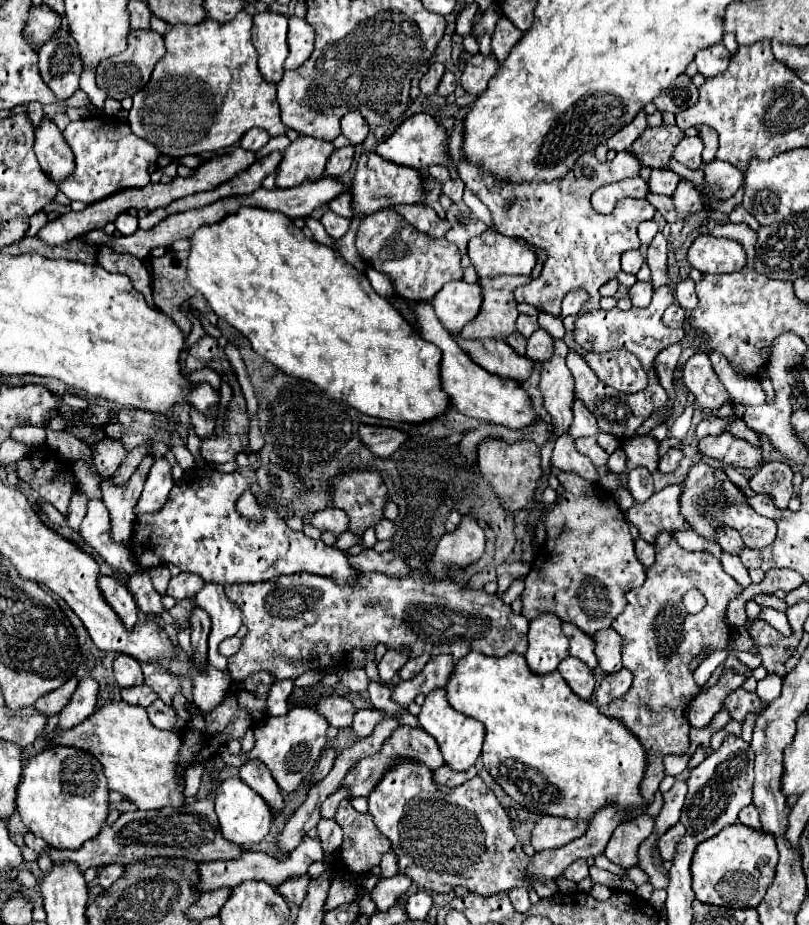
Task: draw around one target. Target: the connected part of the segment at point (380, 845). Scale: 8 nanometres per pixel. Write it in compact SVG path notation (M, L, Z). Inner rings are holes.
M351 801L339 803L335 821L343 829L343 853L341 861L335 863L335 869L357 873L353 877L359 877L361 873L367 873L371 867L379 865L381 855L391 849L389 839L379 833L373 819L365 813L355 811Z

